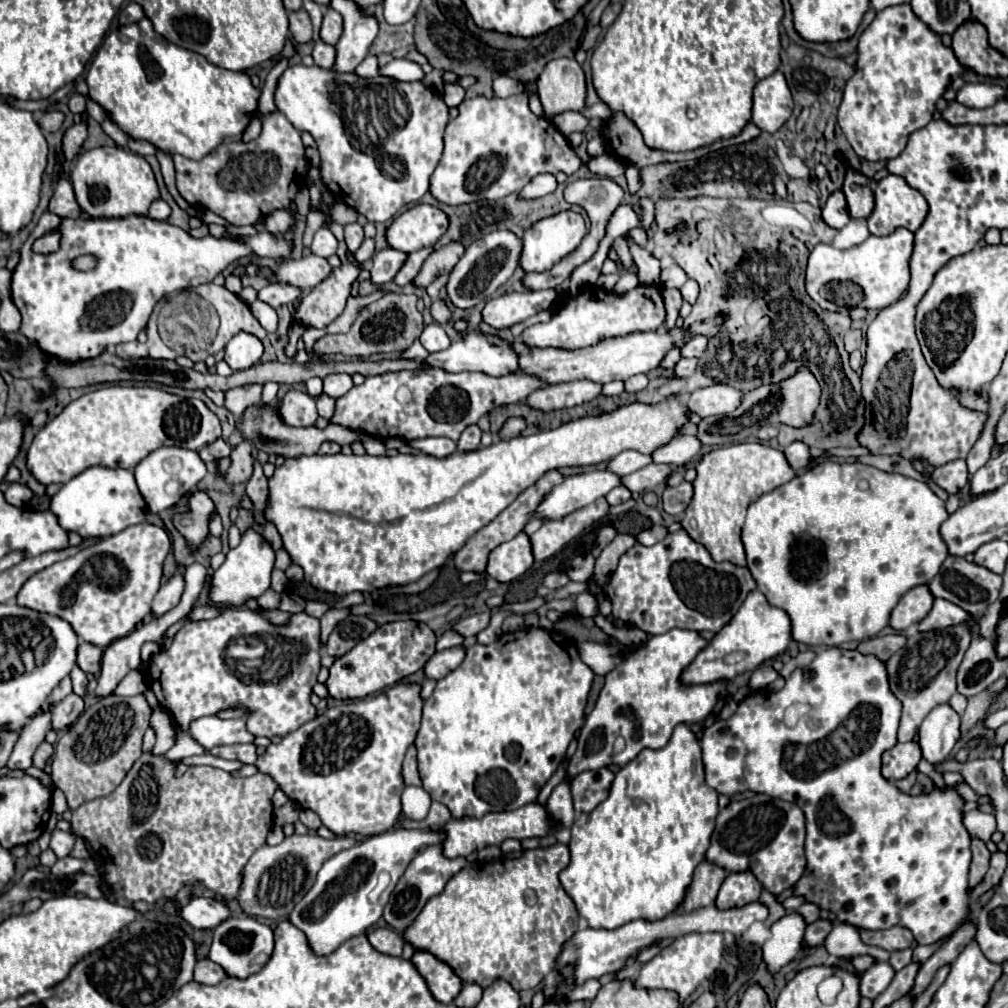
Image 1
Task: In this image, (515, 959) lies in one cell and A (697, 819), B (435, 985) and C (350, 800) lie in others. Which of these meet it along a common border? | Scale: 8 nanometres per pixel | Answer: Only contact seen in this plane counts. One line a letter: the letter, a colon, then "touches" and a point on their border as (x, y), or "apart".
A: touches (563, 887)
B: touches (443, 962)
C: apart

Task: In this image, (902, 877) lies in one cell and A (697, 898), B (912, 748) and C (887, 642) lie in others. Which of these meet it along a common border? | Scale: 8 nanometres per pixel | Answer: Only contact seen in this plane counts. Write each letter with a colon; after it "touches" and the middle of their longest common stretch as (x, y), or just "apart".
A: apart
B: touches (882, 764)
C: touches (869, 654)

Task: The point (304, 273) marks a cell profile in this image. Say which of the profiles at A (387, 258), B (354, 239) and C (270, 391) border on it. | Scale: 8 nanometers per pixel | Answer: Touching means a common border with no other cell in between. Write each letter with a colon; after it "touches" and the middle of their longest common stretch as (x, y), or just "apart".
A: apart
B: apart
C: apart

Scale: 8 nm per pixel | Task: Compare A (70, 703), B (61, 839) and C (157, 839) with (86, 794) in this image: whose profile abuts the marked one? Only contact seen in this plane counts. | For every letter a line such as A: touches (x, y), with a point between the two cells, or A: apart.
A: touches (75, 720)
B: apart
C: touches (122, 780)

